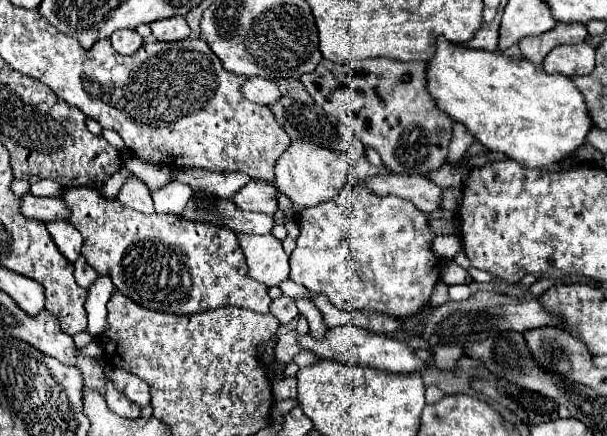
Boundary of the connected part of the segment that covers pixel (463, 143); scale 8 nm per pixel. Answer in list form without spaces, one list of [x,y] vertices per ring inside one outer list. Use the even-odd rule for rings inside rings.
[[[458,123],[454,125],[454,131],[452,131],[452,139],[450,139],[450,145],[448,145],[448,157],[446,161],[448,163],[454,163],[458,161],[466,151],[468,147],[474,143],[474,137],[470,137],[470,133],[466,133],[466,129],[462,129]]]

